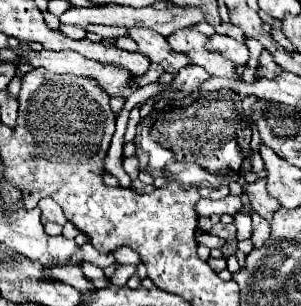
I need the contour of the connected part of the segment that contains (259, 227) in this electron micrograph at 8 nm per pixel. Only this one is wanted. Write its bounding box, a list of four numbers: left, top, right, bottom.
[249,210,269,246]

